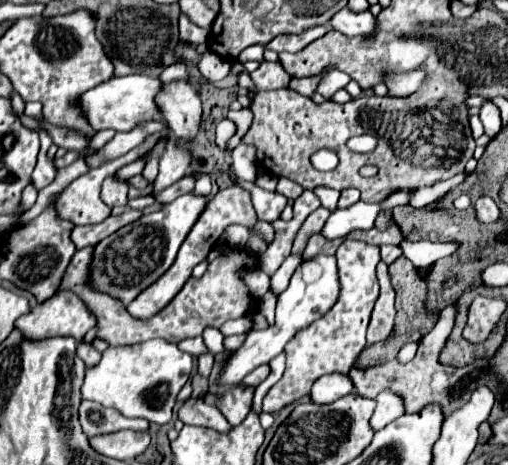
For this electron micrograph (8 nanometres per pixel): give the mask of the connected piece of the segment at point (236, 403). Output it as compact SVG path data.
M233 387L223 395L219 411L227 417L231 425L239 425L251 411L251 401L253 401L251 387Z

